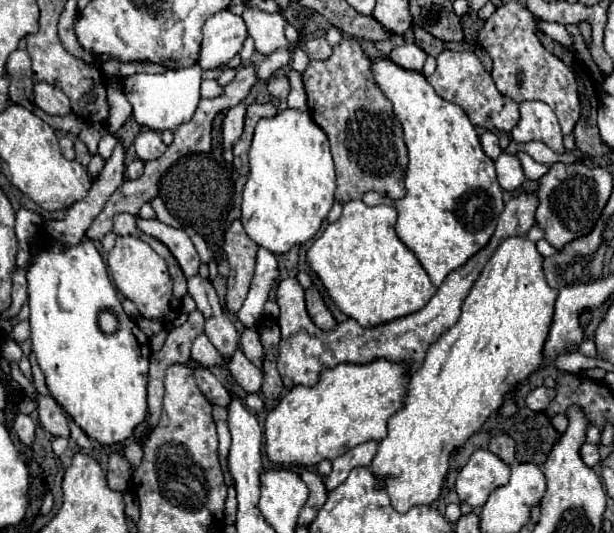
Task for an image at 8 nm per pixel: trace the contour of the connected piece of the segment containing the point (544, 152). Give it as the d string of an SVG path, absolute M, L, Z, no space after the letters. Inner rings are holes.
M531 141L531 143L525 143L525 145L517 145L517 143L511 143L505 153L509 155L515 155L517 151L525 151L527 155L531 155L537 163L543 163L543 165L551 165L555 161L563 161L563 163L573 163L575 161L575 153L569 151L565 155L557 155L553 153L547 145L543 145L541 141Z

